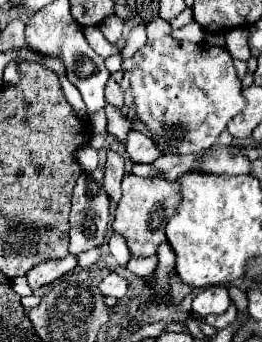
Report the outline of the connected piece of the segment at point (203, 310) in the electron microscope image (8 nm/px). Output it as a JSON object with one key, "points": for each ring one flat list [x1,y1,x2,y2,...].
{"points":[[207,287,205,291,201,291,195,299,193,299,193,311,197,317,207,317,211,313,219,315,225,313,225,309,229,307,231,299,227,293,227,287]]}

